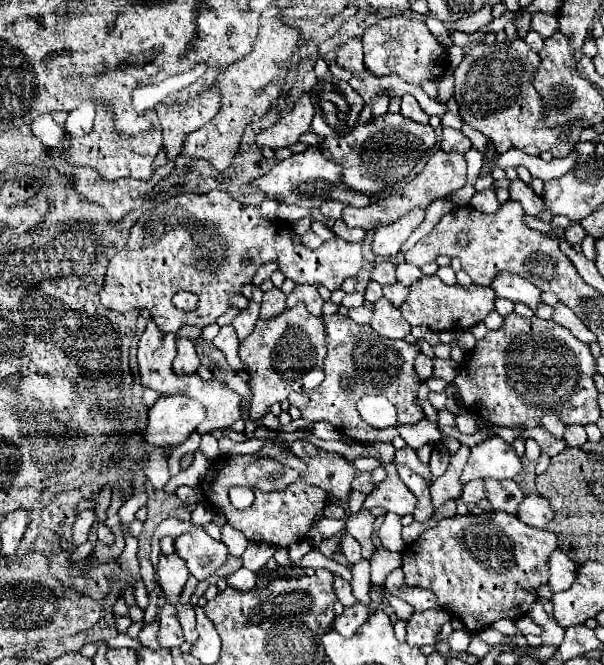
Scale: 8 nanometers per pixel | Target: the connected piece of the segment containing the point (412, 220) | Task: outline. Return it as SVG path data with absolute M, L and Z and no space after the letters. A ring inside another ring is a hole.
M415 209L391 225L377 227L375 237L373 237L373 245L371 245L373 253L381 255L381 257L397 255L403 241L421 225L423 219L425 219L425 209Z

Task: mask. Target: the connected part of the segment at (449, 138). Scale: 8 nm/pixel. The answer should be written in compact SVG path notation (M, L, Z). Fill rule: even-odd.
M443 127L443 135L441 135L441 149L447 153L459 151L459 153L467 153L471 149L471 141L461 133L455 131L451 127Z

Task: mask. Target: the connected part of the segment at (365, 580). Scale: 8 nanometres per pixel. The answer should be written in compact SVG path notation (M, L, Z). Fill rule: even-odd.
M361 559L357 565L353 565L353 581L351 581L351 587L353 587L353 595L357 597L359 603L365 603L365 605L371 603L371 599L369 599L369 589L371 589L369 561Z

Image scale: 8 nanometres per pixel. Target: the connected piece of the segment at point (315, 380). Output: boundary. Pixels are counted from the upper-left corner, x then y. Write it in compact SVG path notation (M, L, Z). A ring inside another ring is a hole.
M303 303L293 309L283 311L283 315L257 321L255 331L247 337L247 343L239 347L239 357L251 371L249 387L253 393L251 401L251 417L259 419L269 413L273 403L281 403L287 399L291 391L305 393L309 389L319 387L323 381L323 359L325 359L325 325L321 317L313 317Z

